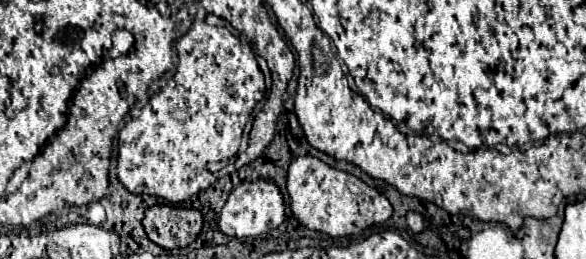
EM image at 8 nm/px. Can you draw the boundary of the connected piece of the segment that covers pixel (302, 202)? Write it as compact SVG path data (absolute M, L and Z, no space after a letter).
M311 155L293 159L291 171L287 175L287 193L291 201L291 211L297 221L331 237L361 233L375 223L387 221L393 213L391 203L377 189L369 187L351 173L329 167L327 163Z

